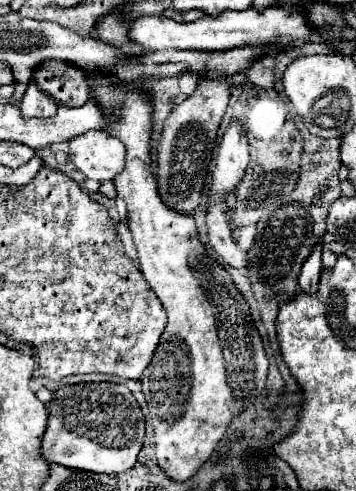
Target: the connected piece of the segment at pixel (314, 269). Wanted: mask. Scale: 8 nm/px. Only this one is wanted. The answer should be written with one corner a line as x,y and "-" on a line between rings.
316,244
310,252
312,256
308,256
302,264
300,276
298,276
298,290
302,292
316,292
318,290
318,278
320,278
320,270
322,270
322,262
320,262
320,244

